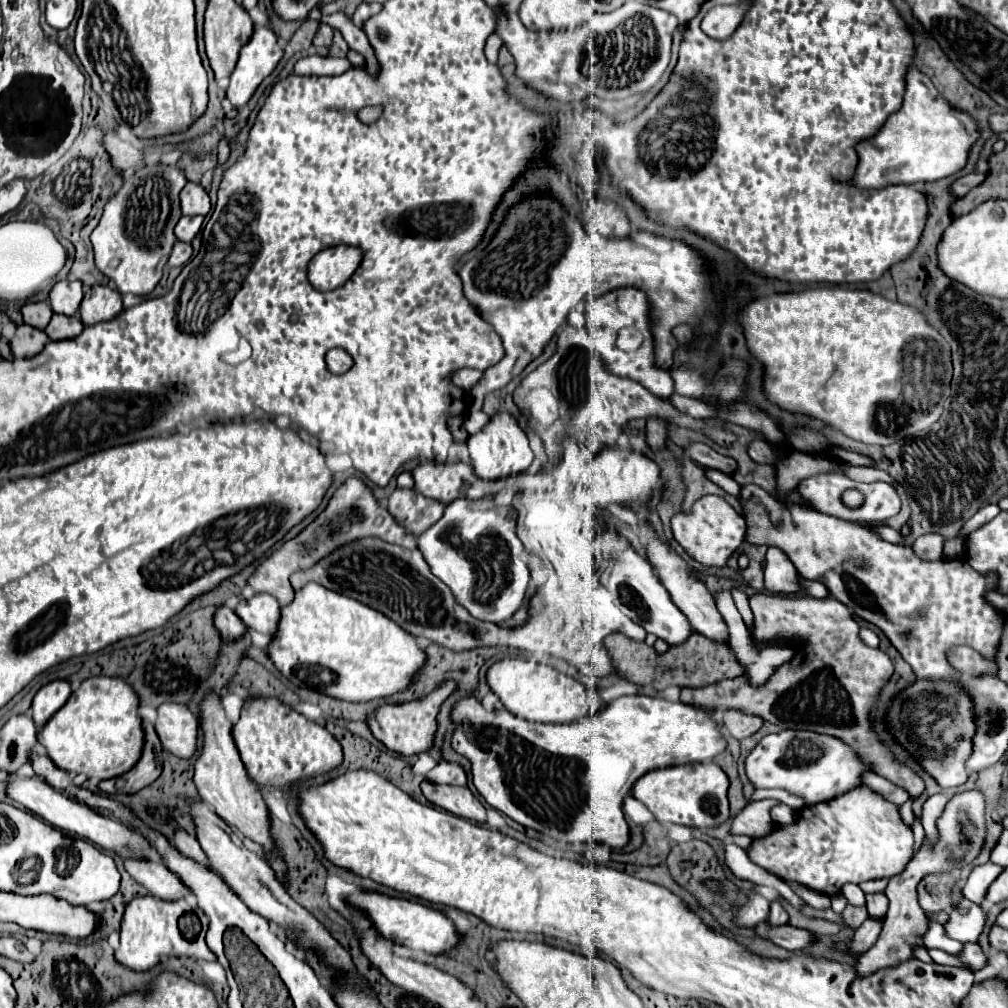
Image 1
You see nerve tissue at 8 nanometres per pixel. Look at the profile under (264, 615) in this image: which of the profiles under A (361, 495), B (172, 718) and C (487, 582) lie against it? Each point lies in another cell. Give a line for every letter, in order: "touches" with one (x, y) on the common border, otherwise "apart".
A: touches (268, 594)
B: apart
C: apart

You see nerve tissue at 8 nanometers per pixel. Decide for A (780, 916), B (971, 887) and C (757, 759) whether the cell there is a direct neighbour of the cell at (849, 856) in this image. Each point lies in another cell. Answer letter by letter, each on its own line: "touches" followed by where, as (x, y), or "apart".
A: apart
B: apart
C: touches (833, 797)

